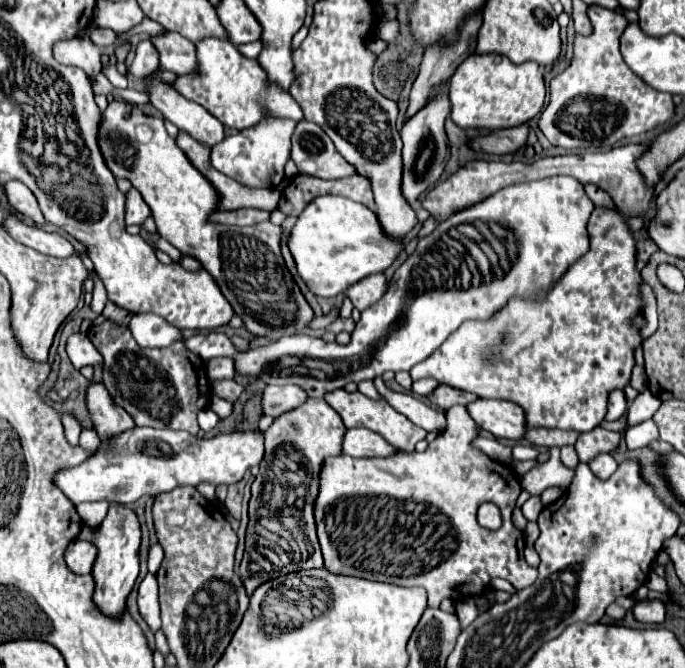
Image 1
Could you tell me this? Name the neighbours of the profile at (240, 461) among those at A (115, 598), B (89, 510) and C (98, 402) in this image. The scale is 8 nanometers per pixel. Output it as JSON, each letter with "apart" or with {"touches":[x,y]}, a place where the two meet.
{"A":{"touches":[119,504]},"B":{"touches":[93,501]},"C":{"touches":[121,433]}}

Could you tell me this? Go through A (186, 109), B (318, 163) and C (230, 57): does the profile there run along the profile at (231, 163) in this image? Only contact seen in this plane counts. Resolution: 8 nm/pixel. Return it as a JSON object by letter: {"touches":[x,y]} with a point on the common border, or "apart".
{"A":{"touches":[218,142]},"B":{"touches":[290,140]},"C":{"touches":[263,118]}}

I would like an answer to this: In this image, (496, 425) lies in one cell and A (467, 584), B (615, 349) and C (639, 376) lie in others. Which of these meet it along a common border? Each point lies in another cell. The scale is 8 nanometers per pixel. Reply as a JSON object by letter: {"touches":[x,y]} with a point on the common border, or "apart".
{"A":{"touches":[472,417]},"B":{"touches":[511,402]},"C":"apart"}

